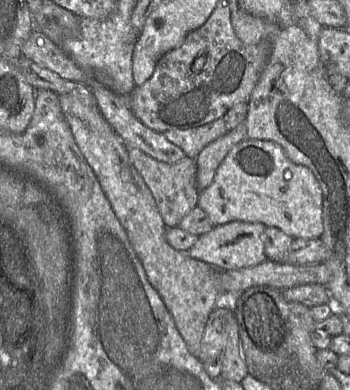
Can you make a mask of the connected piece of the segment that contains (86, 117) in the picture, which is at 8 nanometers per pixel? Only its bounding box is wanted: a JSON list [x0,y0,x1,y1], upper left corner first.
[57,84,224,358]

